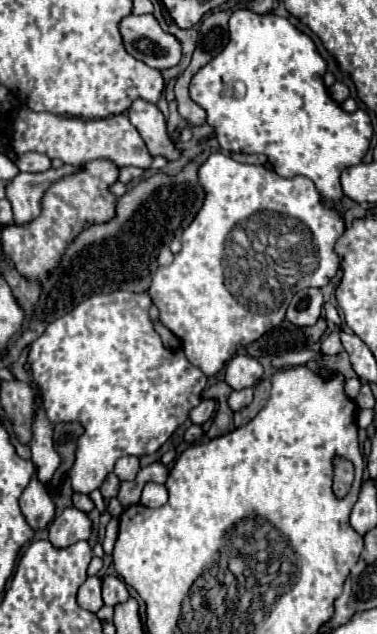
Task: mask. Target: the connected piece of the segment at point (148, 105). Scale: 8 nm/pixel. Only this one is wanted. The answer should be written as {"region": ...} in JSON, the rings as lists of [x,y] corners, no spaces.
{"region":[[[138,98],[132,102],[128,116],[152,156],[164,156],[168,160],[176,160],[180,156],[174,142],[166,134],[166,122],[156,104]]]}

